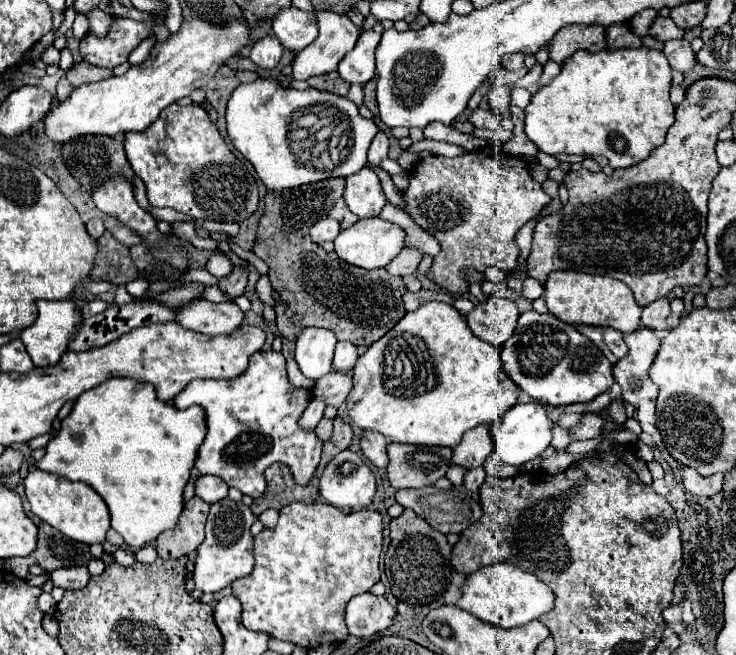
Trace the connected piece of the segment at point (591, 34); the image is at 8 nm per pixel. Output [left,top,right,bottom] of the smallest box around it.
[550,24,606,64]

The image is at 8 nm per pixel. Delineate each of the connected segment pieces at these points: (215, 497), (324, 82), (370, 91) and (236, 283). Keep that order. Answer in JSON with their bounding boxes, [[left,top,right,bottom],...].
[[196,476,228,504],[308,72,350,96],[362,78,378,114],[218,268,248,298]]

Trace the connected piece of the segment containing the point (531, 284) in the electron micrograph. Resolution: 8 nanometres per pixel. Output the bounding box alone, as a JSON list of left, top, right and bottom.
[524,278,542,300]

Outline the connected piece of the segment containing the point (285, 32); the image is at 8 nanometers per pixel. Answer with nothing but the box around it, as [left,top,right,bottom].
[272,8,318,52]

